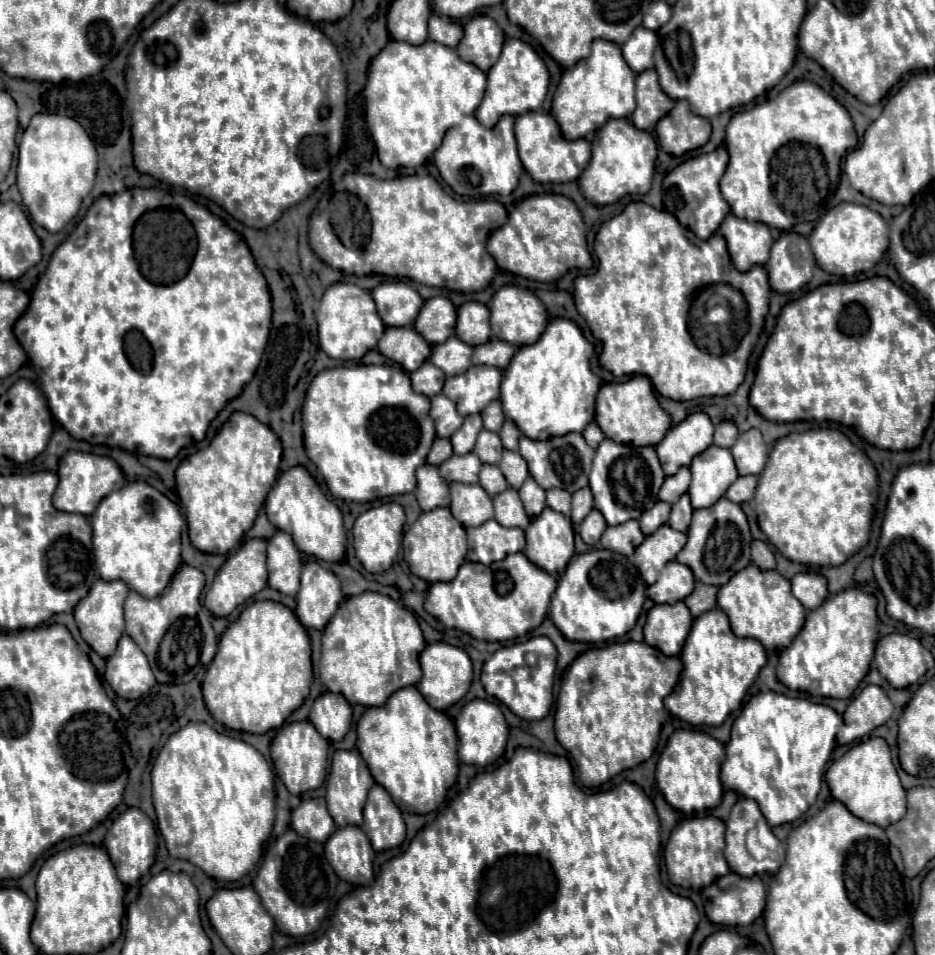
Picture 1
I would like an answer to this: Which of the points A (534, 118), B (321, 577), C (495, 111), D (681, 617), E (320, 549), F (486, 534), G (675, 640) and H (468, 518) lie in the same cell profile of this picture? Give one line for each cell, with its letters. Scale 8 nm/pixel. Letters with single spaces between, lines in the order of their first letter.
A
B
C
D G
E
F
H

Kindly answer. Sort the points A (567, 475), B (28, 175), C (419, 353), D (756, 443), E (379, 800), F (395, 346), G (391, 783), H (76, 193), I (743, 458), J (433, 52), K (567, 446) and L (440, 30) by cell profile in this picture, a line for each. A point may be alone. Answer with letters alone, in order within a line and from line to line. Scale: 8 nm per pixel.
A K
B H
C F
D I
E
G
J
L

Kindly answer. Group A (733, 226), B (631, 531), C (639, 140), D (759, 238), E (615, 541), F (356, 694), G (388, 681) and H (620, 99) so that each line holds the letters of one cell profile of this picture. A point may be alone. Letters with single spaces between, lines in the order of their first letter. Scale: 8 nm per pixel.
A D
B E
C
F G
H

